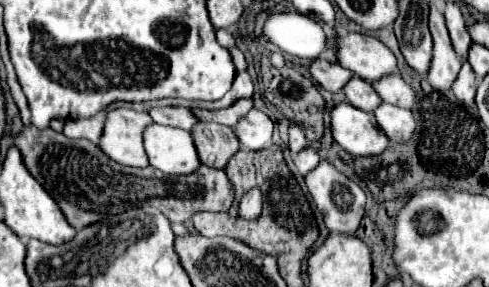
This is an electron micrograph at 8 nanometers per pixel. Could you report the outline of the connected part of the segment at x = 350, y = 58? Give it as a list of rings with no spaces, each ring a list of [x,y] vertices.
[[[337,34],[335,58],[343,68],[351,70],[367,82],[373,82],[383,74],[391,74],[397,70],[397,60],[393,52],[383,42],[367,34]]]

